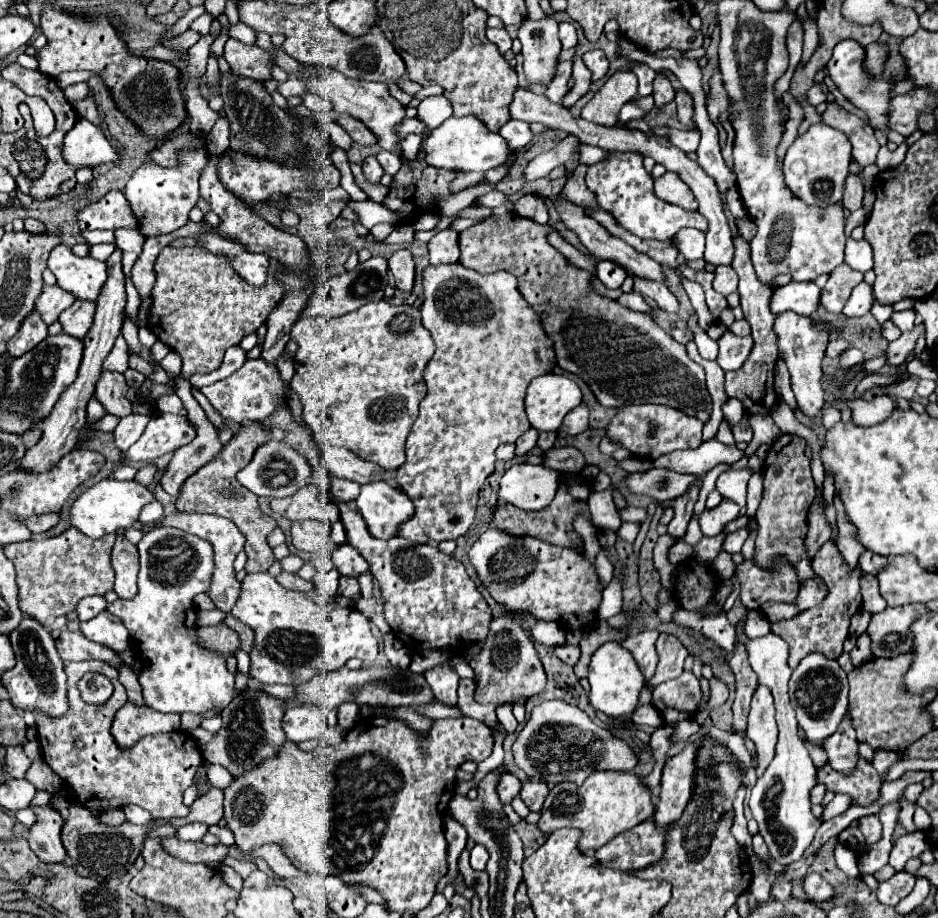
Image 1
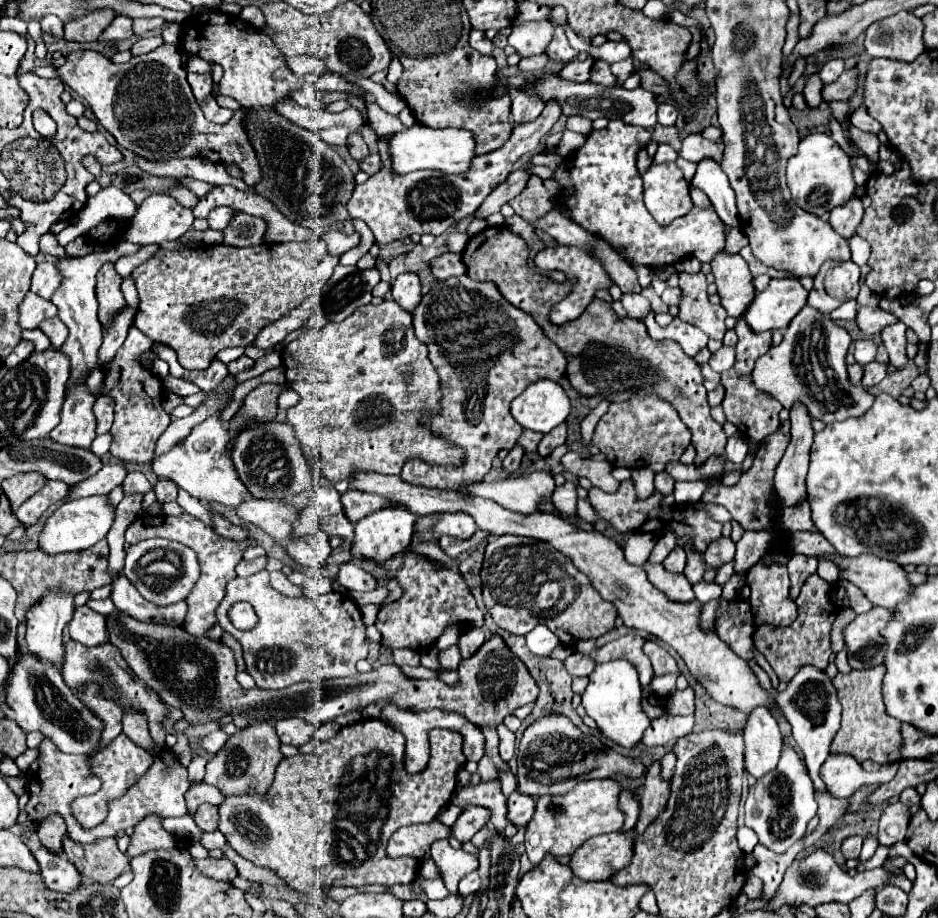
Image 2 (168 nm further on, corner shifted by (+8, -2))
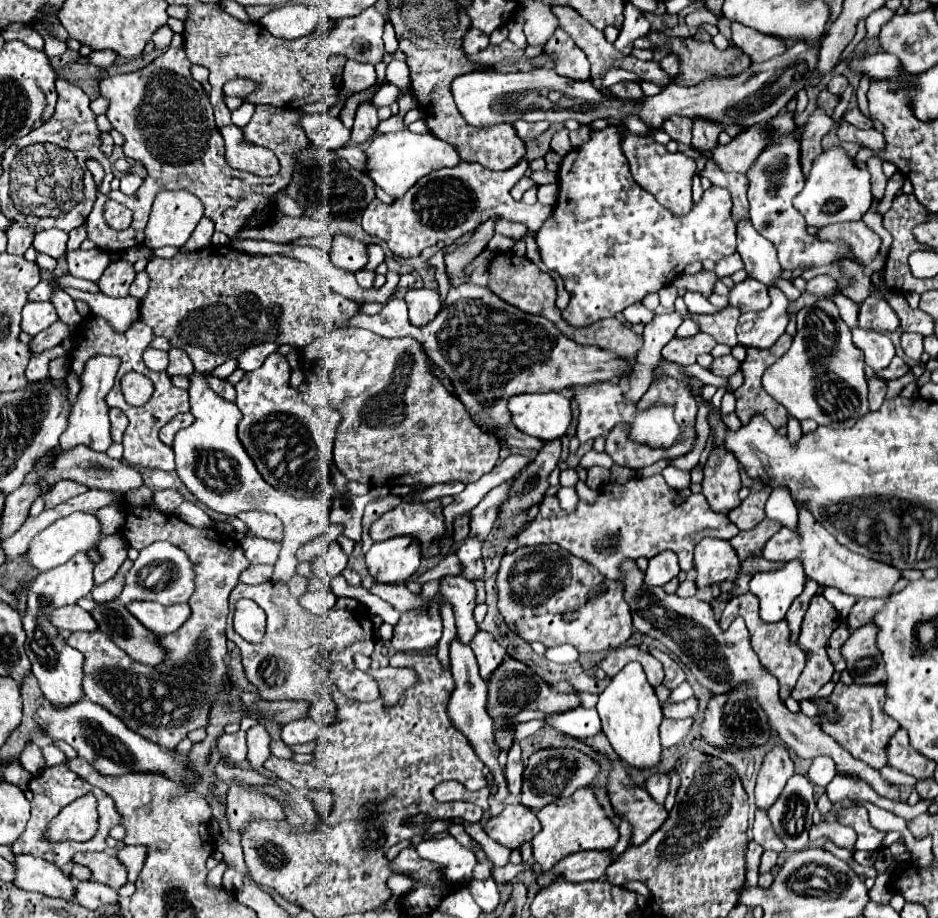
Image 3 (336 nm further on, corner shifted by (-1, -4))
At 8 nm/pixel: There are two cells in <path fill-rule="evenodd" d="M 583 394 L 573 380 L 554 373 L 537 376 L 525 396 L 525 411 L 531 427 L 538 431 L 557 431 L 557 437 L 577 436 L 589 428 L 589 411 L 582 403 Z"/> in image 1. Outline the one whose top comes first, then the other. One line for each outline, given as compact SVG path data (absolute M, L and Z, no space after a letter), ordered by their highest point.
M549 373L530 382L525 396L525 411L534 429L558 431L567 414L582 400L582 391L573 380L565 375Z
M581 403L575 409L572 409L571 413L568 413L567 417L564 418L560 429L557 431L557 437L577 436L581 432L585 432L587 428L589 428L589 411Z

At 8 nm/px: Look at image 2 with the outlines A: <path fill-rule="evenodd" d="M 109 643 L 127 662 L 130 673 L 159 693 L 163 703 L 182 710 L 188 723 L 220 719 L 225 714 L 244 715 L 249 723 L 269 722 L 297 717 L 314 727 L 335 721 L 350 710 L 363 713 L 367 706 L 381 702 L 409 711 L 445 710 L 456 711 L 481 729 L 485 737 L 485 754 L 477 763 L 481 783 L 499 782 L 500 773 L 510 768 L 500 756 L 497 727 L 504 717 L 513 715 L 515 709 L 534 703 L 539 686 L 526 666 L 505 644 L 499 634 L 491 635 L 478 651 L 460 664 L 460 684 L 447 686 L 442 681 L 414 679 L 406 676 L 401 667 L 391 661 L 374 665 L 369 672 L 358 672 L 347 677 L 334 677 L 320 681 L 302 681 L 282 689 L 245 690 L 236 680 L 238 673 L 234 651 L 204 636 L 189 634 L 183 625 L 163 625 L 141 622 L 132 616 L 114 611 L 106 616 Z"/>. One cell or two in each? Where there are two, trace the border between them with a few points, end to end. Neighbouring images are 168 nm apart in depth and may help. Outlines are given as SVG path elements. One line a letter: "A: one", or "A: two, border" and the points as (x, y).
A: one

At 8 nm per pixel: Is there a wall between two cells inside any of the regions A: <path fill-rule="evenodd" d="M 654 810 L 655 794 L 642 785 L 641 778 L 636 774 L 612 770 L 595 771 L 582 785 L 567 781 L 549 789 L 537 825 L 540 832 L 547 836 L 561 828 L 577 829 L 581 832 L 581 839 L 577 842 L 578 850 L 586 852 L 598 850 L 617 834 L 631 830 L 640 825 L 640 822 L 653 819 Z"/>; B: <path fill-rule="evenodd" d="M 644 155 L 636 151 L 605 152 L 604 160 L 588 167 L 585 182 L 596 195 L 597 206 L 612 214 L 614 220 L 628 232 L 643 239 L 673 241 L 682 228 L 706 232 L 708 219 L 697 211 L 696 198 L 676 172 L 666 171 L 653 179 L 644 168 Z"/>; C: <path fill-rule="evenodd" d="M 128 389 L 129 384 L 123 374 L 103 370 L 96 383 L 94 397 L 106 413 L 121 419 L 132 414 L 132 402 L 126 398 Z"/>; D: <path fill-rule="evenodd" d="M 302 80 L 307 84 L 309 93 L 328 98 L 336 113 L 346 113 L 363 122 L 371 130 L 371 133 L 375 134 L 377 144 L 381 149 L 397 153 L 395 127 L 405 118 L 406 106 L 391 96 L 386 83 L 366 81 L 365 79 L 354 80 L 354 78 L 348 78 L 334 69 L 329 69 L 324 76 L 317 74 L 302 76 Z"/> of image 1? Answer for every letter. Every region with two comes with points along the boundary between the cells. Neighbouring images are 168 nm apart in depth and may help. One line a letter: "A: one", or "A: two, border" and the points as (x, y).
A: one
B: two, border (653, 179), (653, 193), (661, 200), (684, 209), (696, 210)
C: one
D: one

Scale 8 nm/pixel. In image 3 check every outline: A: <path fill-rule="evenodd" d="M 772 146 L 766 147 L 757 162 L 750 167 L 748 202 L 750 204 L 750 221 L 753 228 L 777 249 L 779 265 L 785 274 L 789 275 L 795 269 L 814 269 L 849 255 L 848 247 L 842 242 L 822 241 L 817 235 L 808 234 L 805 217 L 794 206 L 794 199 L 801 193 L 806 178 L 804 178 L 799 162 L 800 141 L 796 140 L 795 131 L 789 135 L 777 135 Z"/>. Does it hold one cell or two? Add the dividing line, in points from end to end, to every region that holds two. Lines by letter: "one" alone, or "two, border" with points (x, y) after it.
A: one

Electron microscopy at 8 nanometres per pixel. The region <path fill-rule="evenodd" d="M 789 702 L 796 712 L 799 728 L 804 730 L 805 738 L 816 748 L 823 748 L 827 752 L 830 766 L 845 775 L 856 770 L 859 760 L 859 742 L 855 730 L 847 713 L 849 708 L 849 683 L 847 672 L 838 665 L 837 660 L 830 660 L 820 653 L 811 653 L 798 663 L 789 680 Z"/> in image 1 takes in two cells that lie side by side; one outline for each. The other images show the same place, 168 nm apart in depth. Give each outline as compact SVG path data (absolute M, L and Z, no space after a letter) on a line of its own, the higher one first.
M811 653L798 663L789 680L789 702L796 712L799 728L804 730L805 738L816 748L823 748L827 738L838 731L849 708L849 683L847 672L838 665L837 660L830 660L820 653Z
M845 715L837 732L827 738L823 749L827 752L830 766L845 775L856 770L859 760L859 742L855 730L852 729L849 715Z

